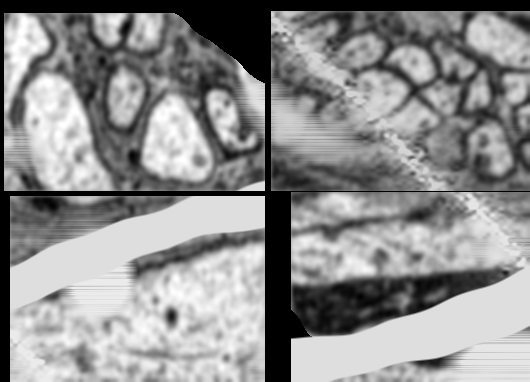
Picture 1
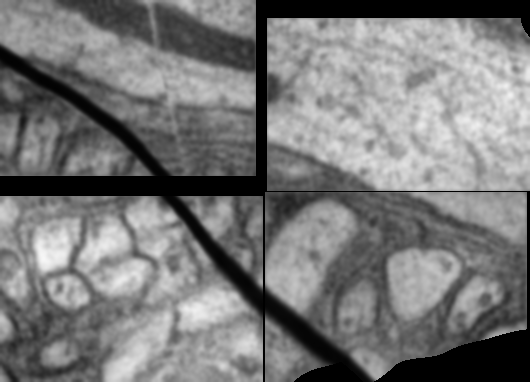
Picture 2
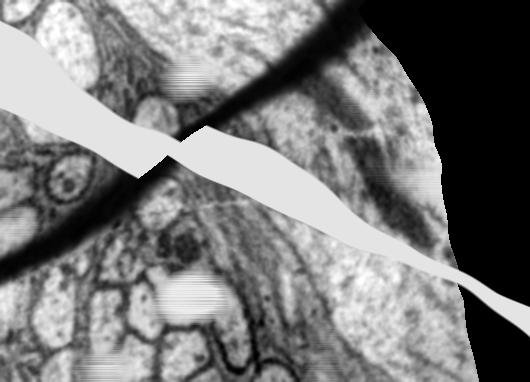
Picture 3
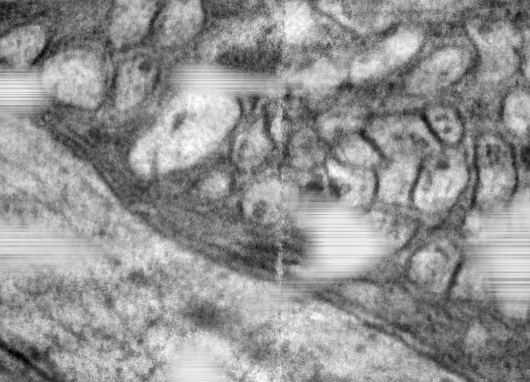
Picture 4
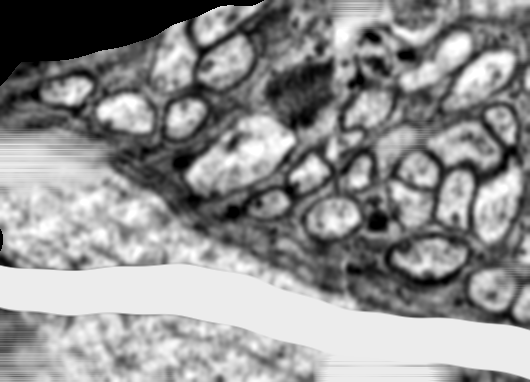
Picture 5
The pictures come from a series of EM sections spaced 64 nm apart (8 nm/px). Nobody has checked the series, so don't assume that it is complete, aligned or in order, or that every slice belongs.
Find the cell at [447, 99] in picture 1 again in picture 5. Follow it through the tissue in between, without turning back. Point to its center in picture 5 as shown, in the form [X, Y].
[417, 168]

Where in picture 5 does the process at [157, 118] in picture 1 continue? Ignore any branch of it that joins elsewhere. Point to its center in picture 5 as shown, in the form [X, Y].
[127, 111]

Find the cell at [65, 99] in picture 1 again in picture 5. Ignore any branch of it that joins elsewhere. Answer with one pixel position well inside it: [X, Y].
[245, 154]

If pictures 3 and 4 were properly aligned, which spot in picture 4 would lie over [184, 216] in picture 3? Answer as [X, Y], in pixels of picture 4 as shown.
[291, 211]

